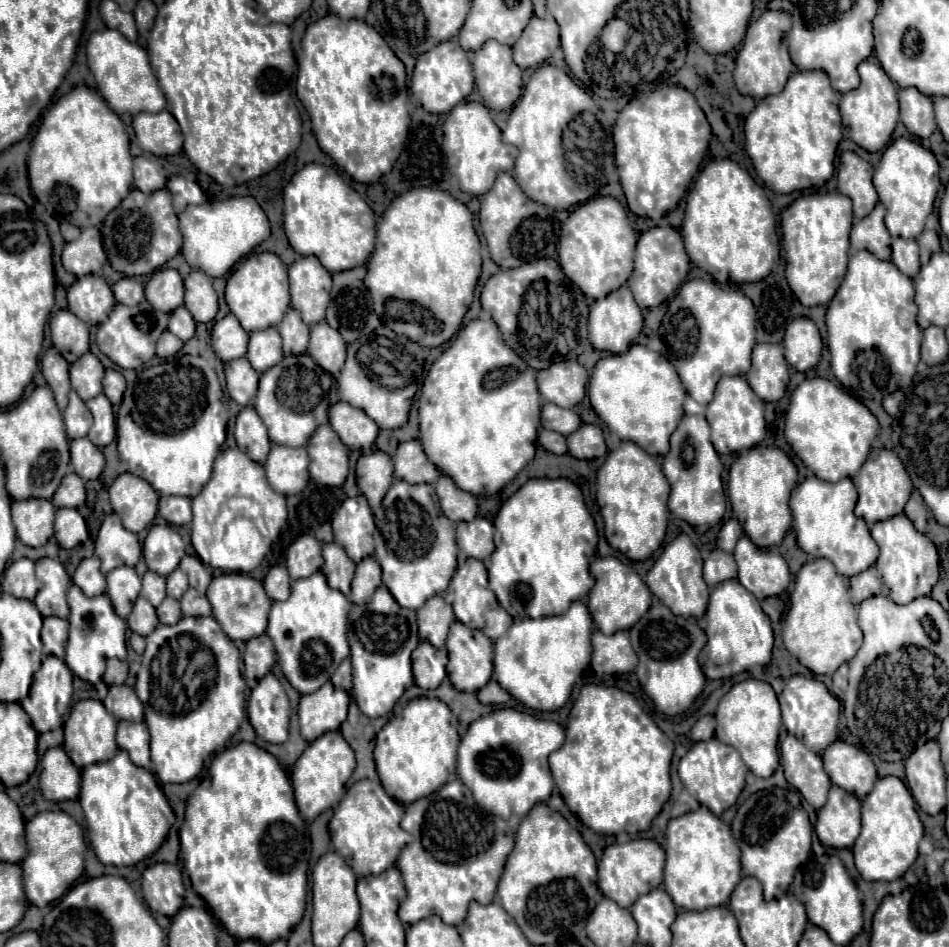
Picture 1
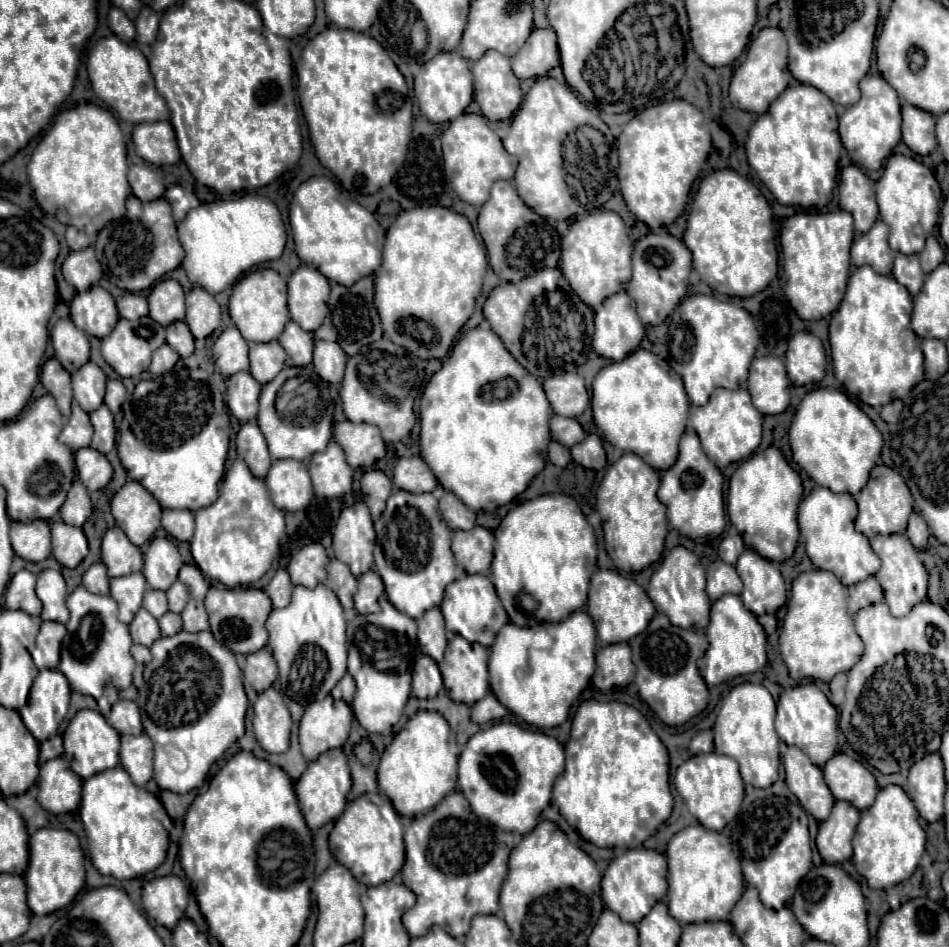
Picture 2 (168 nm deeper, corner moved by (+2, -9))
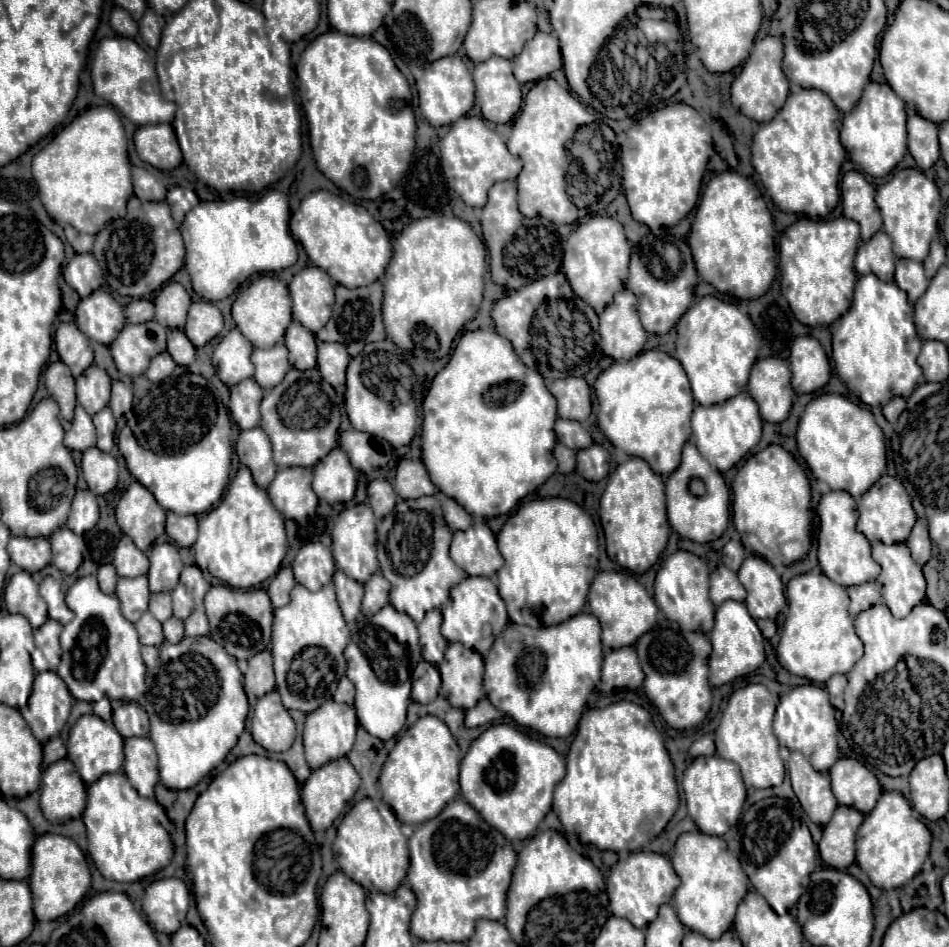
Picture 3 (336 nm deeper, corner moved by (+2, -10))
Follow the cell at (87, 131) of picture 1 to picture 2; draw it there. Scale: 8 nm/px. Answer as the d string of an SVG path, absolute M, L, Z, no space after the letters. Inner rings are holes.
M78 104L60 112L50 128L44 132L42 140L34 148L30 162L28 162L28 180L32 184L36 202L40 208L54 216L58 222L66 226L76 226L88 236L96 236L110 220L124 216L126 208L124 202L130 194L128 186L128 160L126 160L126 142L120 132L118 120L106 108L96 104Z

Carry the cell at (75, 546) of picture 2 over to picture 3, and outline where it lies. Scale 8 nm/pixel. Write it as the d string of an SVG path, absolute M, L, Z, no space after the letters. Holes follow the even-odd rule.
M62 527L50 537L52 563L66 575L72 575L80 563L88 546L82 536L70 533L70 529Z

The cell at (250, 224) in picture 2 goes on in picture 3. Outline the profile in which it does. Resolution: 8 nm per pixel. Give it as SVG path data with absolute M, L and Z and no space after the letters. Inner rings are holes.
M270 189L258 201L250 201L246 197L236 197L232 201L202 201L186 213L180 231L186 245L186 271L190 273L194 291L206 301L230 297L254 273L282 271L298 261L298 247L290 233L290 201L284 193L274 189Z

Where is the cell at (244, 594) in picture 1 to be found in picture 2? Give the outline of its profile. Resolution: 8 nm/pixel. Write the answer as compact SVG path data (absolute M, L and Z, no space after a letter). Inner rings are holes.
M210 588L206 594L206 612L210 618L210 630L214 638L232 652L250 654L266 646L268 632L266 632L266 618L272 612L270 598L256 588Z

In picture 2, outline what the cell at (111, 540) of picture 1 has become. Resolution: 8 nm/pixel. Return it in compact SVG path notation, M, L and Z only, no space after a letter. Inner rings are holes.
M118 526L106 530L102 538L102 562L108 568L108 578L142 570L140 548L134 546Z

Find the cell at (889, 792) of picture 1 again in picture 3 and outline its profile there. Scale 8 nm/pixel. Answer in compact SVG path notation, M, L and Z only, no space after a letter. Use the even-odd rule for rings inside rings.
M884 791L874 807L874 813L864 817L856 837L856 863L880 889L898 889L908 883L928 857L932 835L928 827L918 819L910 803L896 791Z

